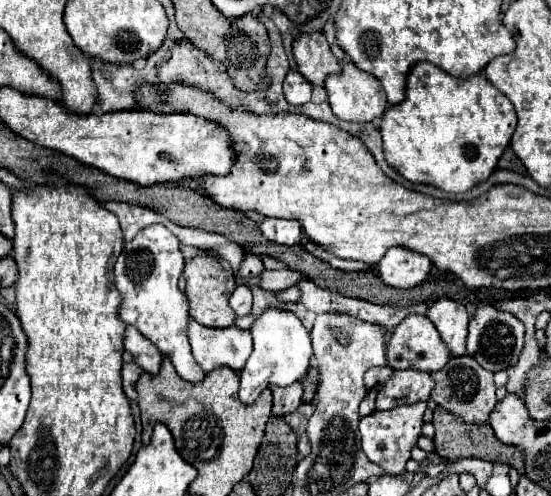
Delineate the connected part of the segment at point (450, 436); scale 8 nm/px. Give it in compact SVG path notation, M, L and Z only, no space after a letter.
M436 406L432 424L436 428L434 448L436 448L438 456L442 456L446 460L456 460L460 456L476 456L476 458L486 458L492 462L504 462L504 464L516 468L520 474L524 472L522 470L522 450L518 450L518 446L506 446L504 442L498 442L498 438L494 438L494 430L490 430L488 422L482 426L466 424L466 422L462 422L462 418L454 418L454 414Z

